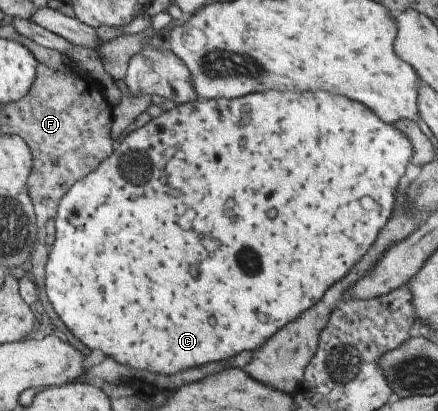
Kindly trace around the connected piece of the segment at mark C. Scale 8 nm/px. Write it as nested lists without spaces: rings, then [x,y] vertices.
[[[268,90],[268,92],[258,92],[258,94],[248,94],[242,98],[215,98],[215,99],[198,99],[194,102],[179,103],[174,108],[156,116],[144,126],[134,130],[128,134],[116,148],[112,154],[90,174],[86,174],[82,180],[74,183],[74,186],[62,196],[60,204],[58,204],[58,212],[56,213],[54,222],[56,226],[56,238],[51,246],[48,260],[45,266],[45,285],[46,294],[52,303],[53,309],[58,314],[66,328],[91,351],[94,349],[102,350],[106,356],[110,356],[119,364],[124,364],[136,370],[150,370],[155,374],[172,375],[179,371],[194,368],[194,366],[202,366],[211,362],[222,362],[229,360],[235,355],[243,351],[256,350],[262,348],[276,332],[282,330],[288,322],[300,318],[304,312],[308,312],[316,302],[320,302],[320,298],[328,292],[333,284],[336,284],[348,271],[354,268],[355,264],[364,258],[364,255],[370,250],[370,247],[376,242],[380,231],[386,226],[396,208],[398,198],[397,190],[402,176],[406,174],[406,168],[412,158],[412,144],[406,138],[406,134],[402,134],[398,128],[394,128],[393,124],[382,122],[370,108],[366,108],[360,102],[352,102],[340,94],[332,94],[332,92],[278,92],[278,90]]]

